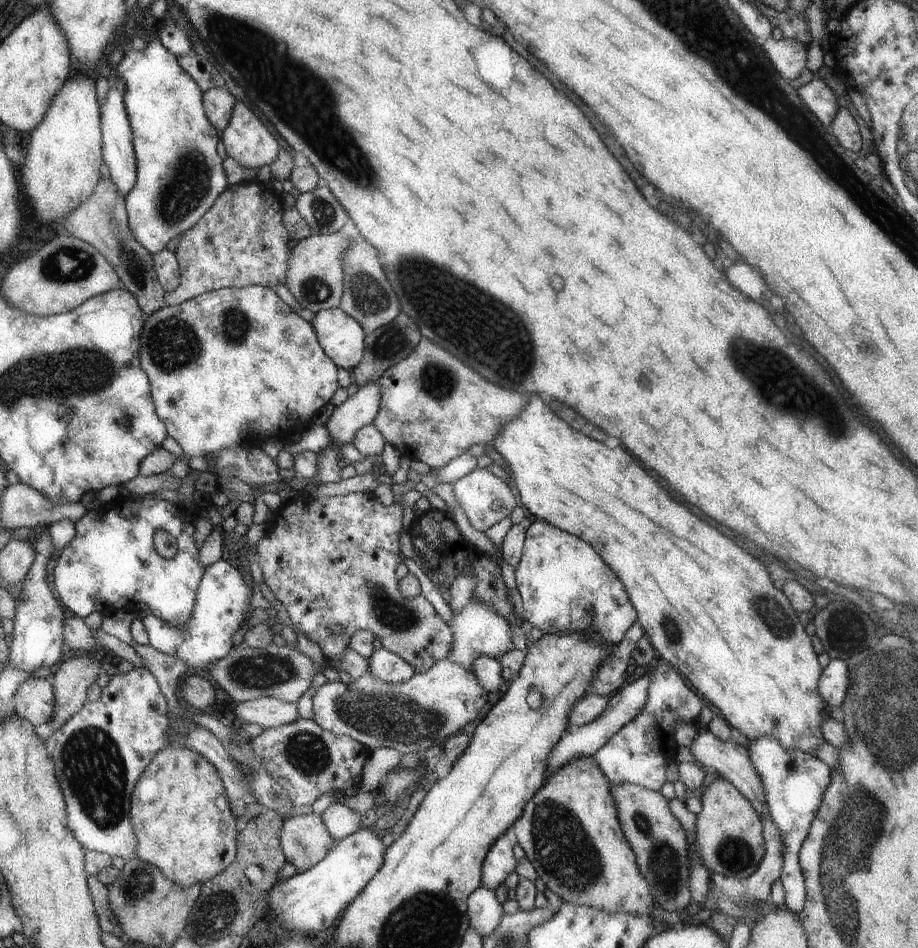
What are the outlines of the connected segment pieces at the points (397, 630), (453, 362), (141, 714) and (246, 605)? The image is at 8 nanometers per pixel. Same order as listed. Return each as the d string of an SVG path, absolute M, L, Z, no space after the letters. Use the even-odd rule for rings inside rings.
M348 493L345 495L338 495L333 497L312 497L301 501L293 501L282 506L274 520L268 525L268 530L265 535L257 542L256 550L258 555L258 562L262 569L263 580L274 592L274 596L284 605L291 621L293 622L294 629L302 636L314 640L321 648L325 658L330 661L339 661L342 652L350 644L351 636L360 629L368 629L381 640L384 649L396 653L398 656L403 657L415 668L416 673L426 672L430 667L434 667L439 660L446 659L451 652L453 642L455 640L454 633L452 632L451 625L440 617L436 612L434 606L423 595L416 595L414 598L404 598L402 591L398 587L398 576L396 571L398 562L401 562L402 553L400 552L400 530L402 529L402 506L394 503L390 506L378 502L374 498L373 493ZM342 626L342 632L336 634L333 631L334 627Z
M424 336L406 358L383 372L377 384L382 392L382 399L372 424L402 457L426 462L431 469L439 469L450 463L472 444L490 444L499 428L515 419L528 404L528 396L484 380L478 372L474 372L435 341Z
M134 667L128 673L112 676L99 701L89 700L79 713L46 740L67 796L69 824L88 851L100 851L126 860L134 856L137 836L131 823L131 796L138 777L147 770L159 750L170 744L167 737L170 710L158 679L146 667Z
M217 560L206 567L199 584L195 610L188 623L176 627L154 615L144 617L142 622L149 636L149 644L156 650L183 660L196 673L205 674L210 662L224 658L234 647L232 636L245 623L245 617L253 611L250 598L252 590L246 588L240 571L226 560Z

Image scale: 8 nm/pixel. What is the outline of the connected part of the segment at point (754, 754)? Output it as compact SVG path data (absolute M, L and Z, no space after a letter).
M763 736L751 741L749 755L762 779L774 824L781 830L785 855L780 880L785 890L785 906L797 915L806 906L807 900L806 878L803 876L799 863L799 852L802 843L807 840L816 813L819 812L824 791L831 784L835 773L832 767L820 760L818 756L787 749L780 744L779 740L772 737Z

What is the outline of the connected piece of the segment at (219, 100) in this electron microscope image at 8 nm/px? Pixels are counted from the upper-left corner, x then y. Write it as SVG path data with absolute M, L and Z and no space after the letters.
M225 87L211 88L203 93L203 107L206 109L208 120L222 131L231 120L235 104L236 98Z

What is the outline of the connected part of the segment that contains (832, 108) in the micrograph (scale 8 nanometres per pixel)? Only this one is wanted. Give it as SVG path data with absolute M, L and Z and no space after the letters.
M814 78L798 90L807 107L821 120L822 124L830 127L839 111L836 99L839 97L824 79Z

